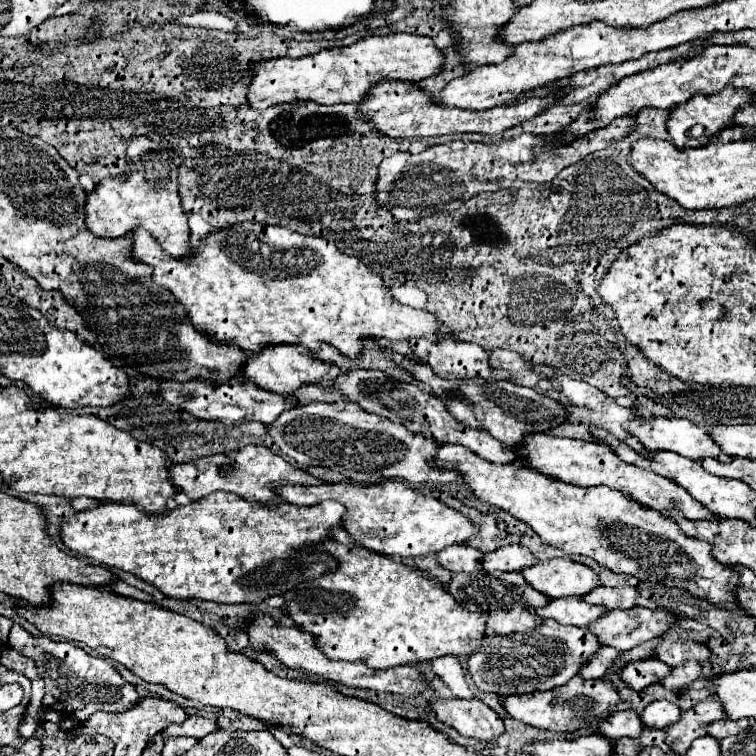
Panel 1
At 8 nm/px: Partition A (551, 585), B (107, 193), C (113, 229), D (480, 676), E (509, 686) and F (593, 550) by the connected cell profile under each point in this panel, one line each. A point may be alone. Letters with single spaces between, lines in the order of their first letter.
A
B C
D E
F

